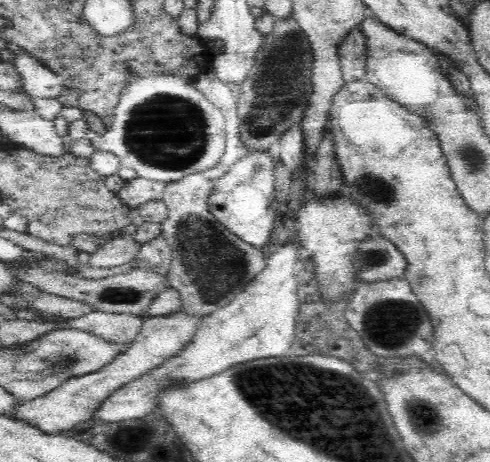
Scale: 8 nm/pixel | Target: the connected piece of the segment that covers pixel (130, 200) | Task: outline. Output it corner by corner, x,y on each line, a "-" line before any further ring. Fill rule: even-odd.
144,178
129,180
117,195
128,208
140,208
144,203
163,200
168,182
156,182

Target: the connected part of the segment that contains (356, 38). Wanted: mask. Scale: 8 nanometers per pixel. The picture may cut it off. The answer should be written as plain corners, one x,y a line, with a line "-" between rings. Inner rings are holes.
361,27
349,30
336,52
345,83
367,80
367,38

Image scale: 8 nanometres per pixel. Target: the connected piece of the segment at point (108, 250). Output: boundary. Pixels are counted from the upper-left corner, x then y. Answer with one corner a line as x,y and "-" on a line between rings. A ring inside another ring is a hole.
134,234
112,237
94,252
86,266
110,268
133,262
136,255
140,254
142,246
144,243
140,243

